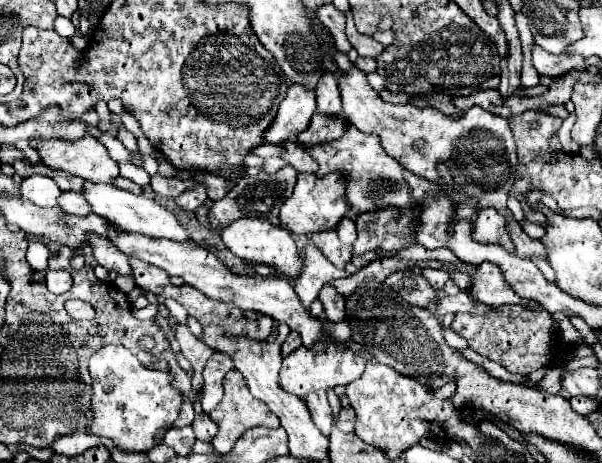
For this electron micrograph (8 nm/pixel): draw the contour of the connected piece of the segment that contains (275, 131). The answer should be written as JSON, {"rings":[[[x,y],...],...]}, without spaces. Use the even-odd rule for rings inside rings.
{"rings":[[[290,84],[272,126],[264,134],[264,140],[270,144],[294,140],[300,132],[304,132],[304,128],[308,128],[314,112],[316,90],[308,92],[308,88],[300,88],[300,84]]]}

